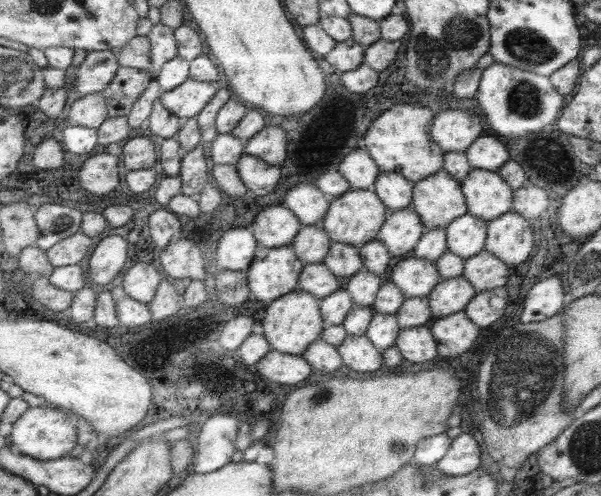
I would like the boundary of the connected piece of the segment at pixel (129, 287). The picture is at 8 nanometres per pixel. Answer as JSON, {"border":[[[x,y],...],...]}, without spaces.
{"border":[[[137,262],[125,272],[121,285],[125,294],[133,300],[147,304],[153,298],[161,278],[155,265]]]}

